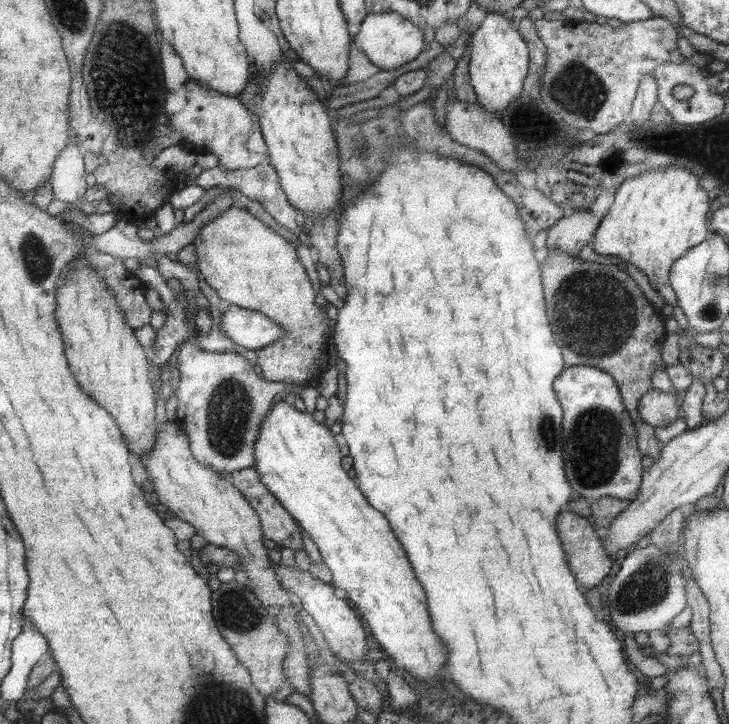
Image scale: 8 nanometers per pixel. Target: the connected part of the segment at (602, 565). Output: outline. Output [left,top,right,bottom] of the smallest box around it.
[556,510,611,589]

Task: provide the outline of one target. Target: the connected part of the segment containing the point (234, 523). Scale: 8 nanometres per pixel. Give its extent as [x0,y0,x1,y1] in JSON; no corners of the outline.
[140,420,309,697]

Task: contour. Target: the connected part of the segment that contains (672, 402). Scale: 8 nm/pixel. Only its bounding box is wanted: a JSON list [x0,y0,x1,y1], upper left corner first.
[637,389,679,427]

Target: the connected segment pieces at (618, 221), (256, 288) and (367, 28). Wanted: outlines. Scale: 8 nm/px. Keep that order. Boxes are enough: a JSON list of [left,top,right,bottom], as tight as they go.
[[590,166,711,310],[190,207,331,385],[355,12,424,71]]

